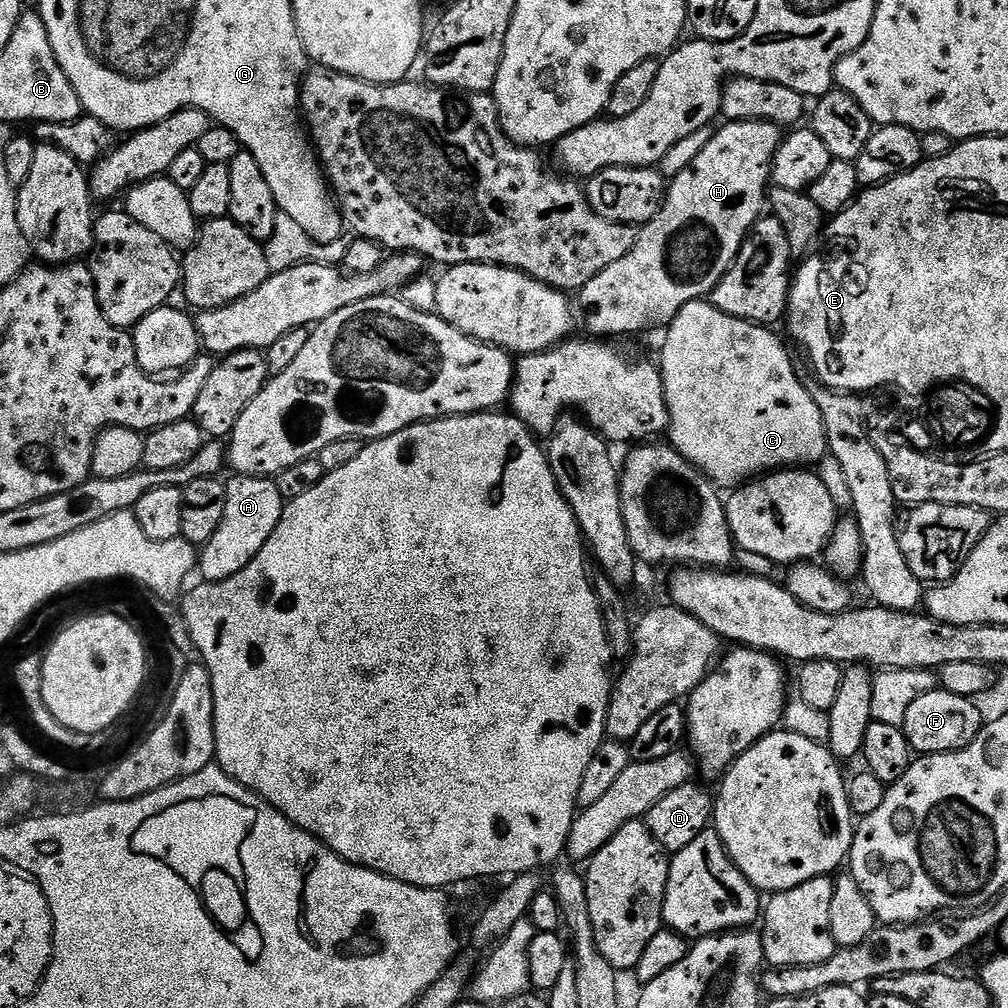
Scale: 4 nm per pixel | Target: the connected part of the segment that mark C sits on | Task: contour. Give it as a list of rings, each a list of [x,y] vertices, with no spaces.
[[[707,299],[695,300],[686,306],[682,306],[680,313],[673,318],[672,323],[666,329],[668,337],[664,340],[664,349],[660,352],[658,367],[660,377],[664,380],[664,397],[668,407],[667,439],[670,441],[671,447],[675,448],[678,454],[682,454],[682,458],[689,460],[697,470],[704,473],[713,484],[721,489],[735,489],[737,486],[759,477],[761,474],[777,470],[787,470],[797,466],[816,466],[812,464],[818,463],[828,452],[828,439],[822,422],[822,414],[814,402],[809,385],[807,383],[804,385],[800,381],[800,376],[796,373],[795,366],[792,365],[791,354],[784,349],[783,342],[772,331],[771,327],[763,324],[753,324],[750,320],[734,318]]]

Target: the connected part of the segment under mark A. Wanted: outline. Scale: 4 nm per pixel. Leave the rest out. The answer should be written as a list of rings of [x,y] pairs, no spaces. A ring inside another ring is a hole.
[[[233,475],[227,481],[226,511],[222,513],[222,522],[218,530],[214,530],[214,538],[210,538],[208,544],[203,545],[198,556],[198,572],[208,582],[234,578],[266,546],[270,534],[278,526],[278,522],[284,513],[286,501],[282,494],[278,494],[278,486],[275,479],[267,476],[241,476]]]

